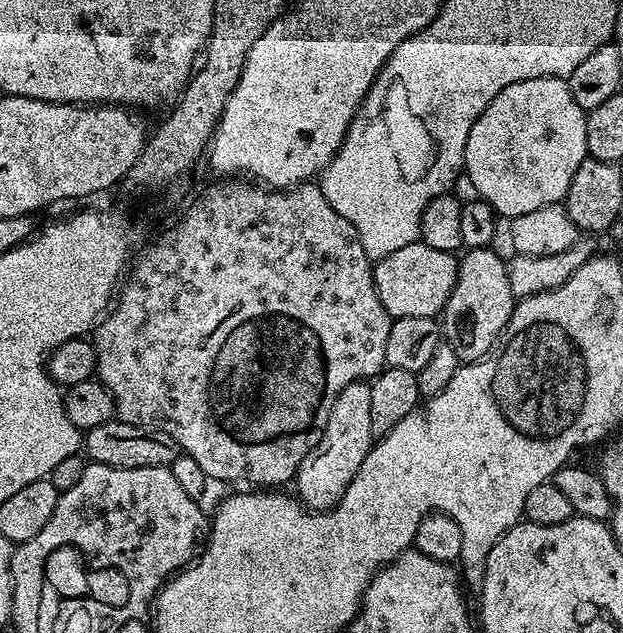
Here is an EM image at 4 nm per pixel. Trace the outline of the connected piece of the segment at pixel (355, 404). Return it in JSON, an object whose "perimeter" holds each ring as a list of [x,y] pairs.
{"perimeter":[[[360,381],[350,383],[337,393],[337,401],[333,401],[333,410],[329,412],[329,421],[325,421],[323,436],[297,469],[294,490],[299,502],[312,511],[329,511],[339,504],[341,497],[345,497],[345,489],[349,489],[349,481],[357,477],[361,461],[365,461],[377,438],[373,433],[373,420],[369,418],[370,392],[370,382]]]}

